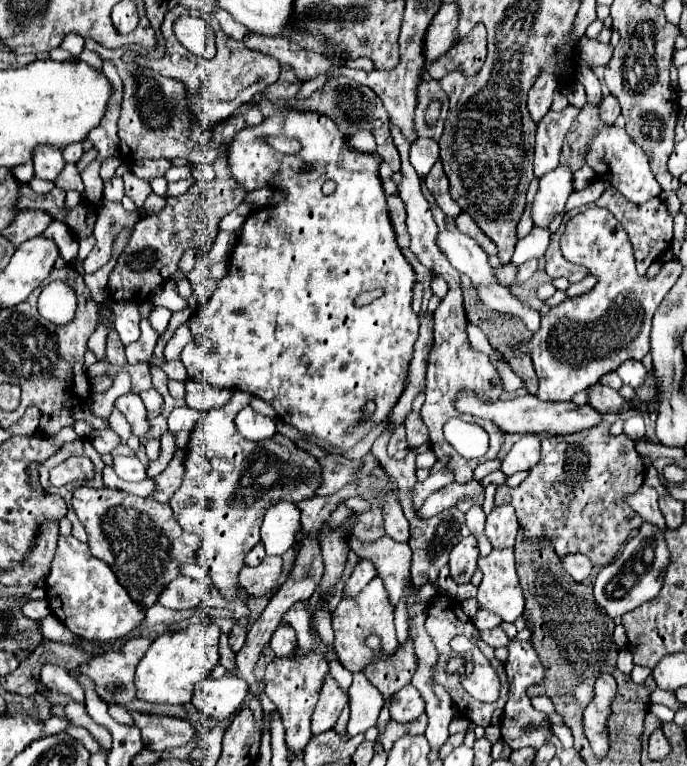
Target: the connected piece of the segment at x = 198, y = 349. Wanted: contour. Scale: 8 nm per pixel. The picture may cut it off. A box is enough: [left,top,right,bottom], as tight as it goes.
[180,111,418,449]

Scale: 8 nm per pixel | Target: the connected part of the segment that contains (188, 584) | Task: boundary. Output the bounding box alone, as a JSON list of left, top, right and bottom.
[158,577,204,609]

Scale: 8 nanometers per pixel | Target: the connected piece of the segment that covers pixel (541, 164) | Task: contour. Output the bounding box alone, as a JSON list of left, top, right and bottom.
[534,105,580,177]

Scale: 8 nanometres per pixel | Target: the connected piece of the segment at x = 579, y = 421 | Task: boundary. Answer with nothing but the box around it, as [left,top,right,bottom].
[454,389,602,437]

